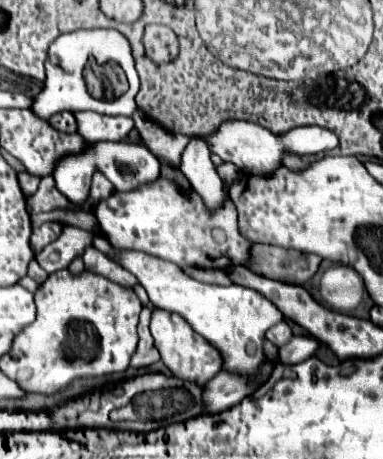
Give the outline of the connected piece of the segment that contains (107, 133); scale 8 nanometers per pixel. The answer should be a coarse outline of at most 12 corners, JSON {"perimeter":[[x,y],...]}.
{"perimeter":[[74,112],[88,142],[120,142],[134,128],[128,116]]}

